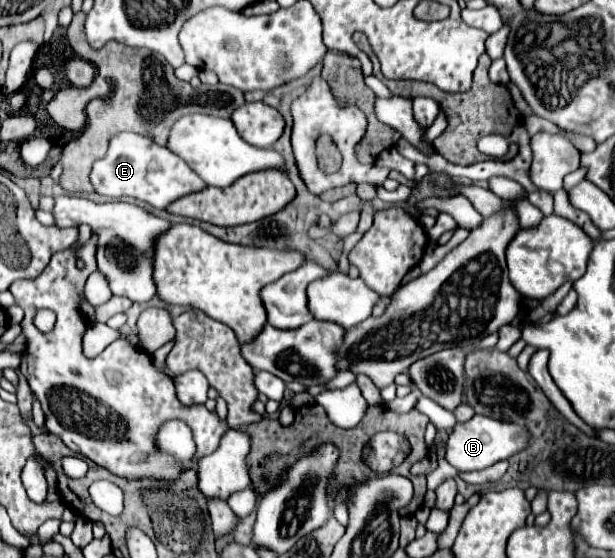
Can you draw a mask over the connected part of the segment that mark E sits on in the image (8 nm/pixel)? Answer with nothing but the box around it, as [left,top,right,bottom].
[90,133,206,209]

